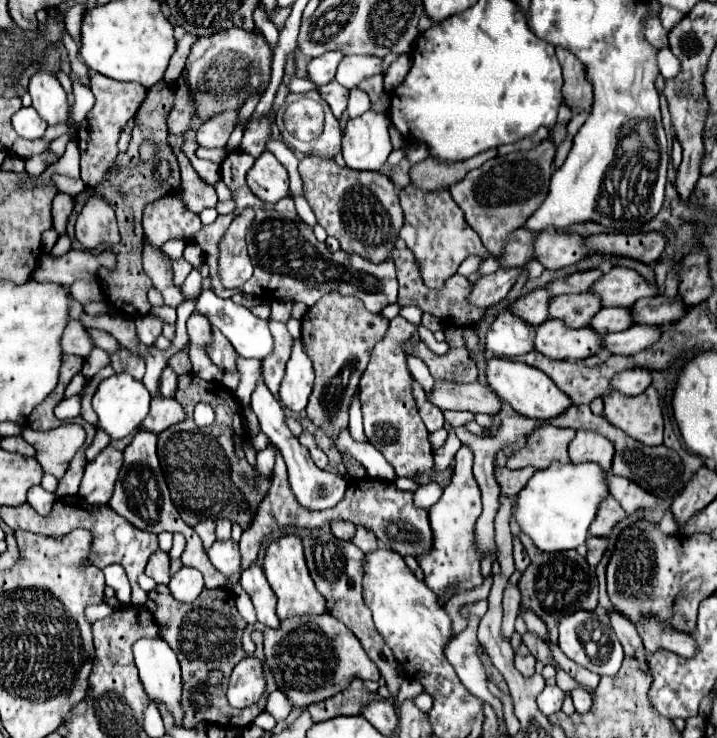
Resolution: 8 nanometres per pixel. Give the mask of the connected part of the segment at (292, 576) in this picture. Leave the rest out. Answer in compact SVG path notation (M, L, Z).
M284 536L268 546L266 558L264 558L264 572L266 572L266 578L272 586L272 590L278 596L278 618L280 620L288 620L290 616L326 612L326 600L316 590L316 586L310 578L310 572L306 568L306 560L304 560L304 548L296 536Z

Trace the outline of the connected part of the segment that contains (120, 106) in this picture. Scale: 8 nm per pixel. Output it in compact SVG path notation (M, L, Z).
M90 74L90 88L94 92L96 104L86 114L86 120L76 130L76 142L80 150L80 172L86 186L96 186L104 174L114 164L114 158L118 156L118 138L122 128L130 118L136 116L140 104L146 100L146 88L142 88L136 82L116 82L106 76Z

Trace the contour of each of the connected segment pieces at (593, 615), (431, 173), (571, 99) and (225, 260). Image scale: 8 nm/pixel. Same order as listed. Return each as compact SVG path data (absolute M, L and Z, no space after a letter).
M598 606L596 610L578 610L578 612L566 614L566 616L562 616L558 630L560 630L560 638L558 638L560 650L576 664L580 664L600 676L604 676L604 674L614 676L620 670L624 650L622 650L622 644L618 642L618 638L614 636L614 630L610 628L610 618L604 608Z
M490 148L486 152L480 152L480 156L472 156L470 160L458 162L458 164L438 164L434 156L428 156L426 160L412 166L412 184L424 188L424 190L438 190L442 186L452 186L454 182L460 182L470 170L482 166L486 160L494 158L498 154L496 148Z
M556 48L556 56L562 64L564 72L564 88L562 88L562 98L564 104L572 108L572 112L582 114L590 112L592 108L592 84L586 80L586 70L580 64L576 56L572 56L570 50Z
M246 208L240 216L230 224L226 236L220 242L220 266L218 272L222 276L222 284L242 286L252 276L252 262L246 252L246 230L254 220L254 210Z

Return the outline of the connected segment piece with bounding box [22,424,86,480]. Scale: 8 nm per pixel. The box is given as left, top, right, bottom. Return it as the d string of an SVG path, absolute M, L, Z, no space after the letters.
M64 424L46 432L36 432L30 426L24 426L22 436L38 450L36 460L42 464L44 472L62 480L70 460L85 442L86 432L78 424Z

